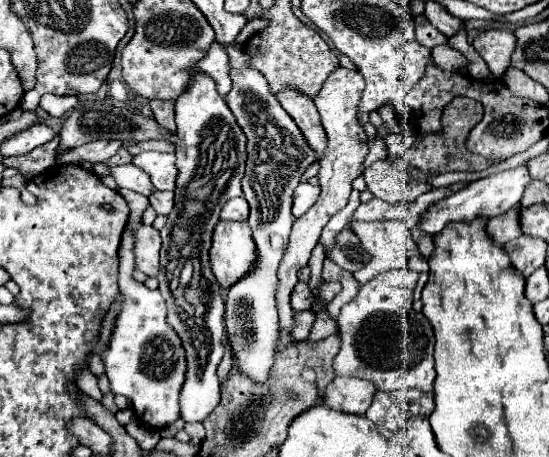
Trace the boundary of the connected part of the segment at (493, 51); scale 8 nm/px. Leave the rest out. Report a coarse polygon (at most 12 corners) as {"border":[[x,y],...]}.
{"border":[[484,30],[472,42],[496,78],[506,74],[514,32]]}

